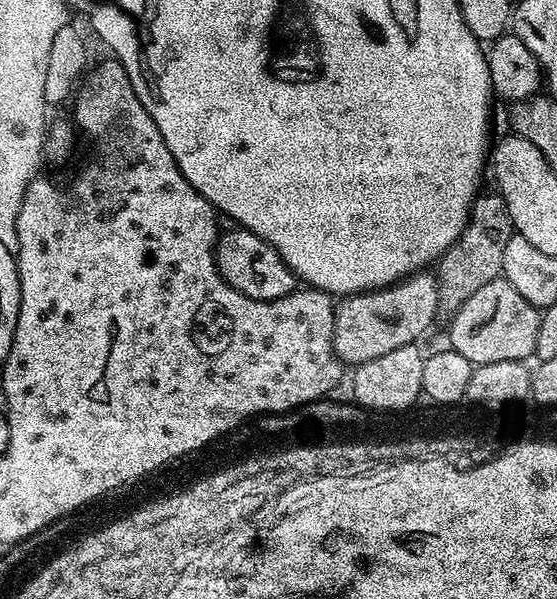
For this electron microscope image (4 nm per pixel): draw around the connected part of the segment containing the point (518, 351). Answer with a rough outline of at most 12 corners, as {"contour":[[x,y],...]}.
{"contour":[[503,278],[475,290],[448,347],[473,365],[528,361],[541,312]]}

